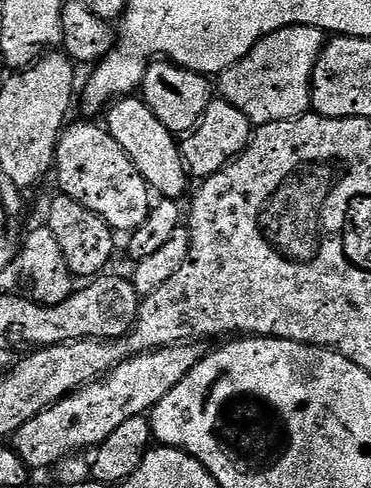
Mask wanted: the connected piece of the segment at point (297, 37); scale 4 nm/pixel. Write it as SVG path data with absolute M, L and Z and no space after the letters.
M285 27L271 35L265 35L256 46L234 67L221 76L221 94L225 101L256 121L299 119L312 107L312 84L315 70L324 51L324 32L318 27Z

